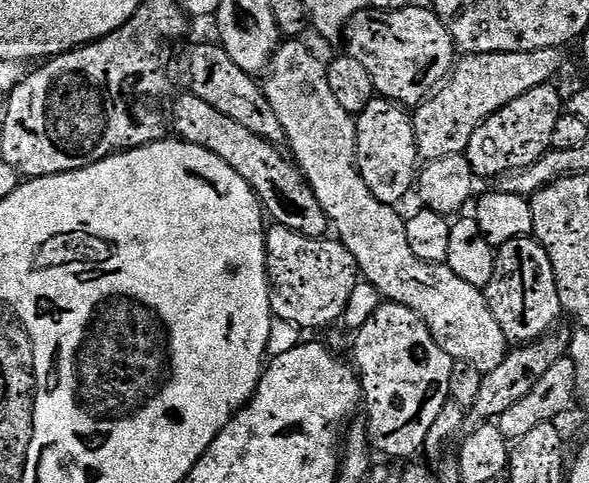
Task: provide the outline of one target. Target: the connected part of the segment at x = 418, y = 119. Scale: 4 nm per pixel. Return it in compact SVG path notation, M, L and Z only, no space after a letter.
M560 48L529 50L522 53L485 53L484 55L463 55L456 62L445 82L434 93L427 96L411 115L413 133L417 139L420 160L426 161L437 157L462 155L466 152L473 133L490 115L497 113L509 102L523 96L529 89L551 83L563 65L564 52Z

